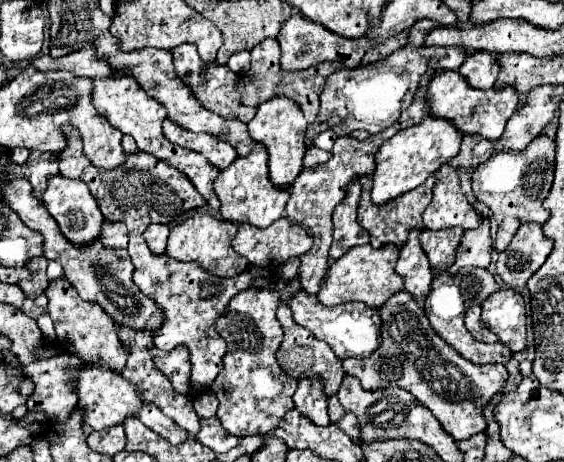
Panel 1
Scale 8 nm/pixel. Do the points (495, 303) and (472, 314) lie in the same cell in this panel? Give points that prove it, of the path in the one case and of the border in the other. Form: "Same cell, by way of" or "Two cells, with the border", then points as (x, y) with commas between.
Two cells, with the border (481, 305), (481, 319), (483, 320), (483, 325), (485, 325), (485, 327), (488, 327), (494, 334), (496, 334), (496, 336), (499, 338), (499, 343)

